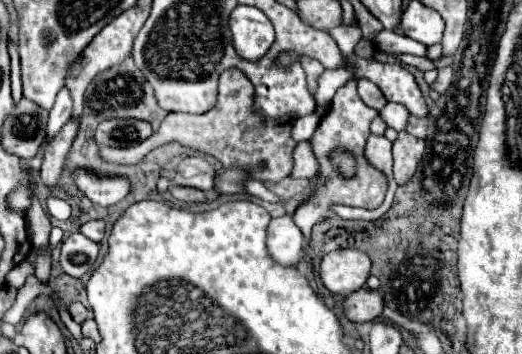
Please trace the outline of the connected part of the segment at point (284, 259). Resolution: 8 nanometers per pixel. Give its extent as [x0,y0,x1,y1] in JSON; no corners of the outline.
[268,214,304,266]

